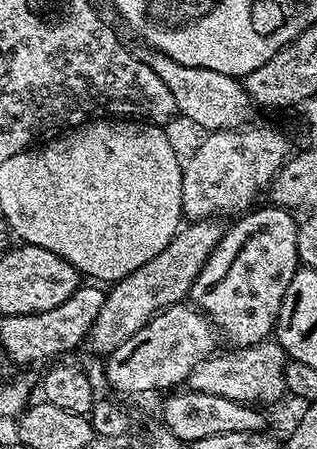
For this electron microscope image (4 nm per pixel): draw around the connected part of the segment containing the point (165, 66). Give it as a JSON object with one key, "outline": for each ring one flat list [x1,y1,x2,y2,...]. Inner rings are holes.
{"outline":[[149,48,144,51,143,60,163,84,167,84,172,98,177,105,178,115,197,126,202,126,202,131,235,130,250,121,255,113,255,107,249,100,249,94,238,79,227,76,223,72,215,72,211,68,202,66,188,66,179,64,179,60,171,60,163,52]]}

